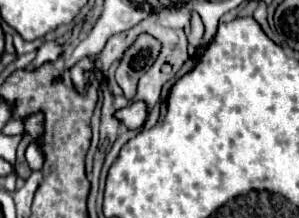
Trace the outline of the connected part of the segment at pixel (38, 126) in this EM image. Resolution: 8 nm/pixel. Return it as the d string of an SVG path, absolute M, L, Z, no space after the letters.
M36 113L36 115L28 117L26 123L24 123L24 127L26 127L26 131L30 133L30 137L38 137L38 135L42 133L42 115Z

